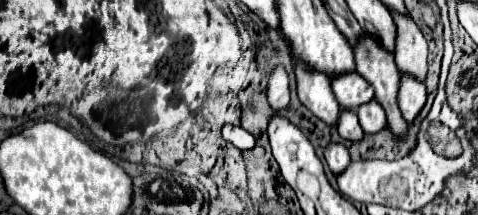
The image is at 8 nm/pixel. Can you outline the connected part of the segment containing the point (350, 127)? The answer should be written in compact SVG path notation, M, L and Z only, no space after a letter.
M342 108L340 116L338 116L338 132L342 138L346 140L360 140L364 136L362 126L358 124L358 116L356 112L350 112L350 108Z

